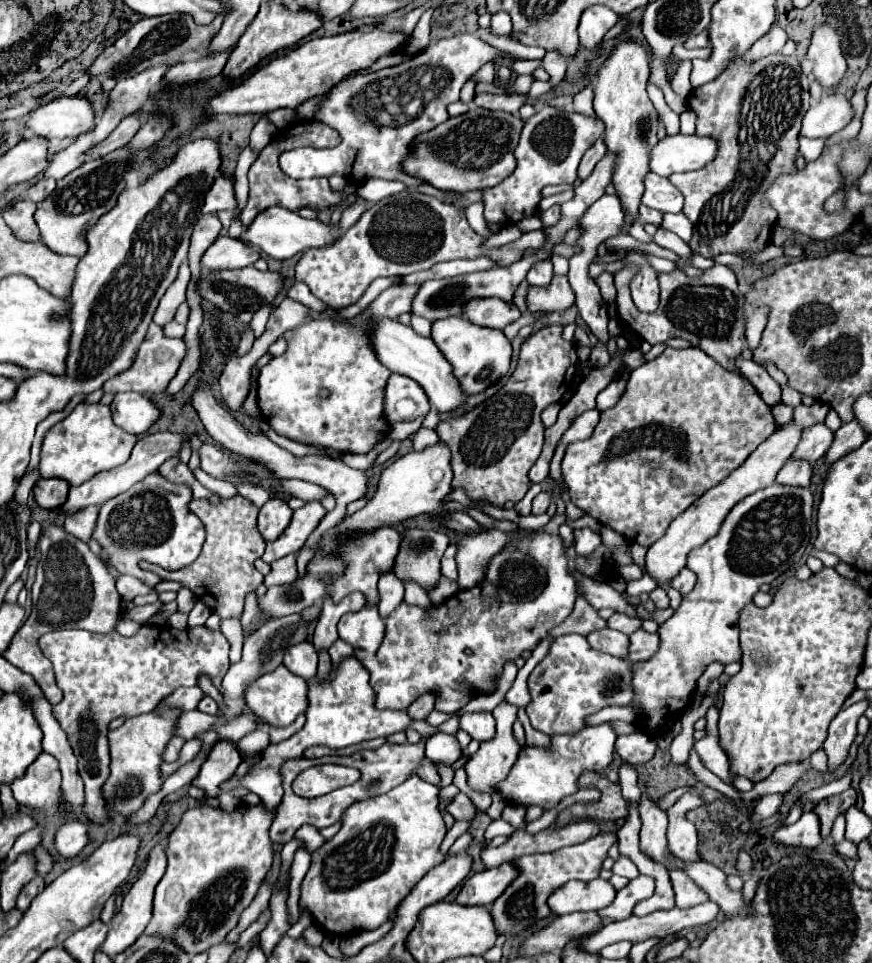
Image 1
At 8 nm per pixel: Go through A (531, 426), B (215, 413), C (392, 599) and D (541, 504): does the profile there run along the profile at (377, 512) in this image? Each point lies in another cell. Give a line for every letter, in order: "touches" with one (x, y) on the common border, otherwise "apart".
A: touches (448, 462)
B: touches (339, 522)
C: apart
D: apart

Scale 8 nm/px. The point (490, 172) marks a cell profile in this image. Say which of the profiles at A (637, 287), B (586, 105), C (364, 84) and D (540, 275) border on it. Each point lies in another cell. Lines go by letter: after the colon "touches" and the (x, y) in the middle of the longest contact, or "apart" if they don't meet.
A: apart
B: apart
C: touches (412, 149)
D: apart

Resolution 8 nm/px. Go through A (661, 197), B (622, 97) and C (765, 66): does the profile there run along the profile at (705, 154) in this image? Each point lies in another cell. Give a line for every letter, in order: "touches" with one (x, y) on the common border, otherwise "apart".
A: touches (659, 174)
B: touches (650, 155)
C: touches (705, 164)

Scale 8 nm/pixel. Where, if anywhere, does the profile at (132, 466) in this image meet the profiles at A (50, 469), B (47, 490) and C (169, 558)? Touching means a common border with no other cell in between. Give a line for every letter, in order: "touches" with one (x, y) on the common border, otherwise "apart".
A: touches (109, 468)
B: touches (66, 499)
C: touches (128, 488)

